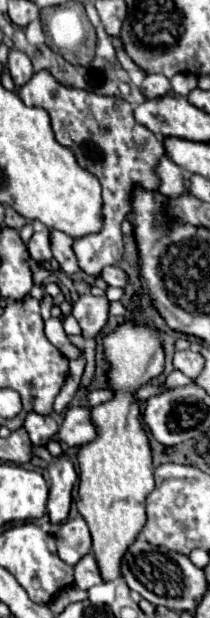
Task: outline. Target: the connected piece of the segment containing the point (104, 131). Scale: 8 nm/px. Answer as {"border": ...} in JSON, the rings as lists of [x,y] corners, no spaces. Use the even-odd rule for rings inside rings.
{"border":[[[48,70],[36,72],[19,89],[19,97],[27,106],[42,106],[50,114],[56,142],[70,148],[76,162],[102,184],[102,230],[76,238],[72,244],[80,268],[90,276],[98,276],[104,266],[116,264],[122,258],[124,242],[120,224],[132,212],[134,188],[158,188],[152,168],[164,156],[164,144],[156,138],[156,134],[148,132],[148,128],[134,120],[132,106],[126,100],[98,96],[82,88],[68,88],[60,84]]]}

